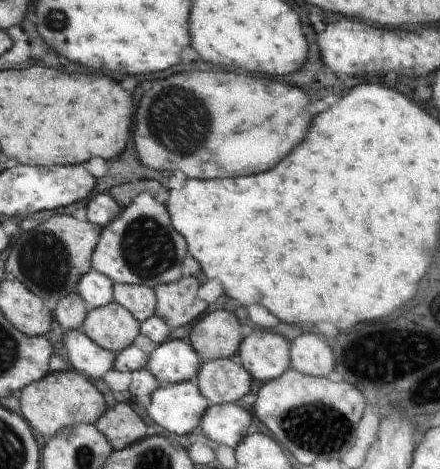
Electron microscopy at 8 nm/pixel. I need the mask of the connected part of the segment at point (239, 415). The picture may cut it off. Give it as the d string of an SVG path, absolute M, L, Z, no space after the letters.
M236 403L209 405L200 420L203 436L235 448L250 433L252 415Z

